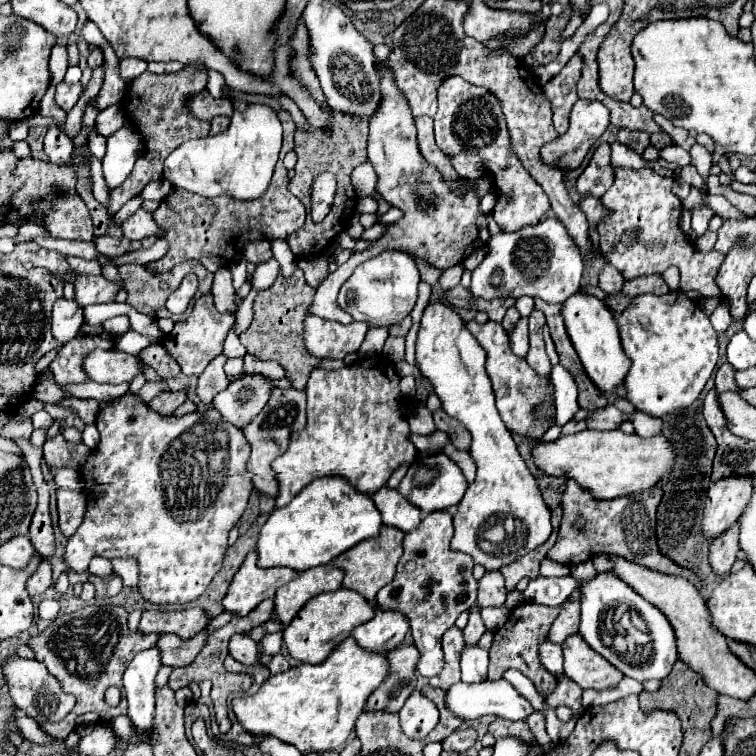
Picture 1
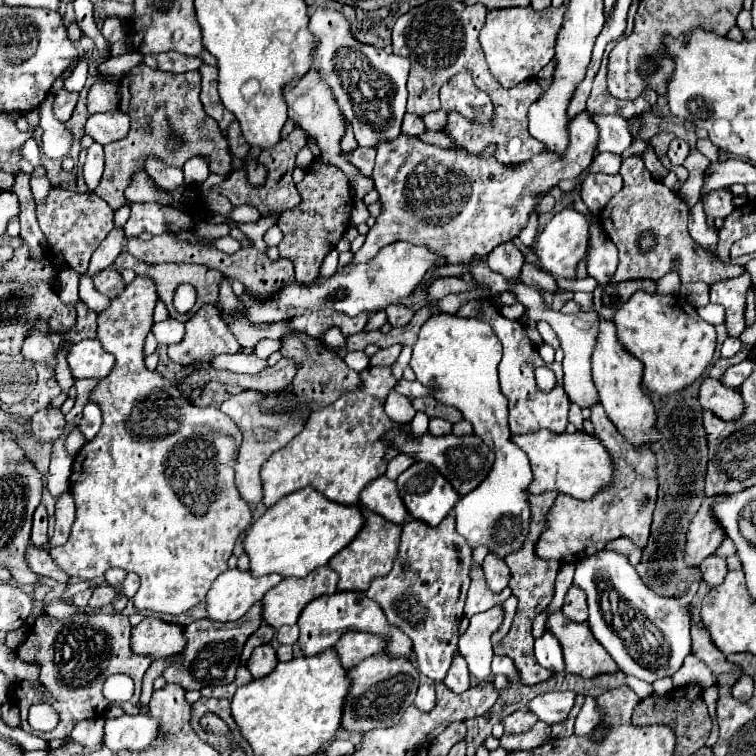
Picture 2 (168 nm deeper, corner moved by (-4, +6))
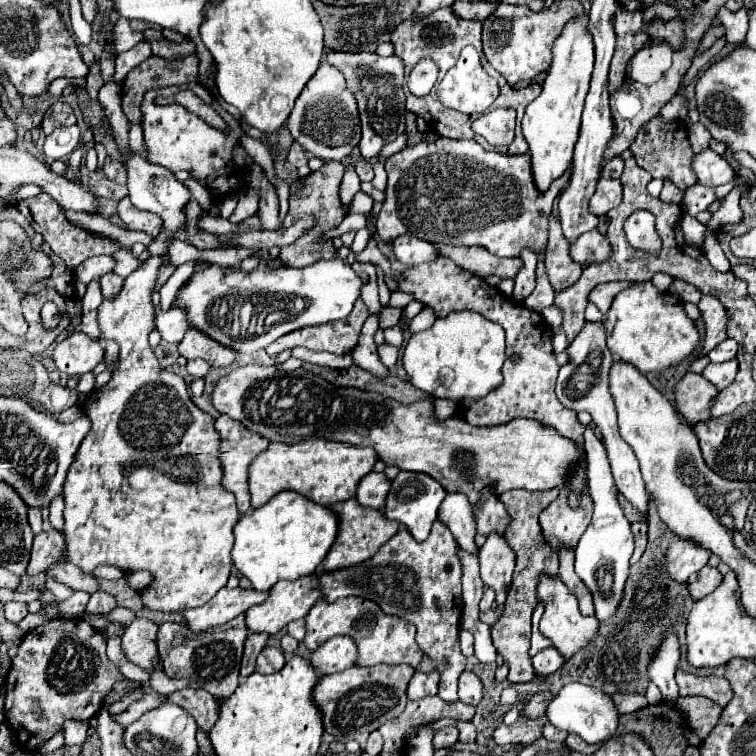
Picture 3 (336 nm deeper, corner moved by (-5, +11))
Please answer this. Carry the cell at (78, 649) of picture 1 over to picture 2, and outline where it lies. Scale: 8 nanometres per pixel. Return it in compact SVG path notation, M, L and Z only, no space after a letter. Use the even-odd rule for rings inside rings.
M80 614L80 616L70 616L66 620L52 620L52 622L48 622L44 616L40 616L36 620L36 624L30 628L26 640L16 650L16 654L22 662L40 666L38 680L46 688L46 692L42 698L42 696L38 696L38 692L34 690L34 686L30 682L26 682L26 680L14 682L12 700L20 708L20 728L30 734L42 736L42 740L46 740L46 742L50 742L54 738L68 738L72 728L80 720L100 718L106 712L110 702L102 696L102 684L108 676L118 674L118 672L128 674L136 684L134 695L130 698L130 702L126 702L124 712L138 714L142 676L150 664L144 662L142 658L136 658L136 654L132 654L132 650L128 646L130 628L132 626L124 614ZM30 696L34 696L34 700L30 700ZM36 700L50 702L58 710L60 724L52 732L40 734L30 728L26 716L28 716L28 708Z

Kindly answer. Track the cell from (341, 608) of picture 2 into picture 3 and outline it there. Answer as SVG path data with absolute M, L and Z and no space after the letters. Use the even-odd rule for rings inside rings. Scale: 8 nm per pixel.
M347 597L341 601L317 601L315 607L305 617L307 623L307 635L303 639L303 645L309 651L315 651L319 645L323 645L327 639L335 635L351 635L357 641L359 655L363 655L363 665L377 665L377 663L407 663L411 667L417 667L421 663L421 649L415 643L415 629L413 625L405 625L401 617L393 617L387 613L381 613L373 601L365 601L363 597Z

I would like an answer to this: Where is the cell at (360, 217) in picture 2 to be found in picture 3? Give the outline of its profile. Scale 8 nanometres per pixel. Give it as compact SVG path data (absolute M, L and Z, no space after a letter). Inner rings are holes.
M357 193L355 197L353 197L353 203L351 203L351 213L359 213L359 215L367 215L369 211L371 211L371 207L373 207L373 199L369 197L369 195L365 195L365 193Z

